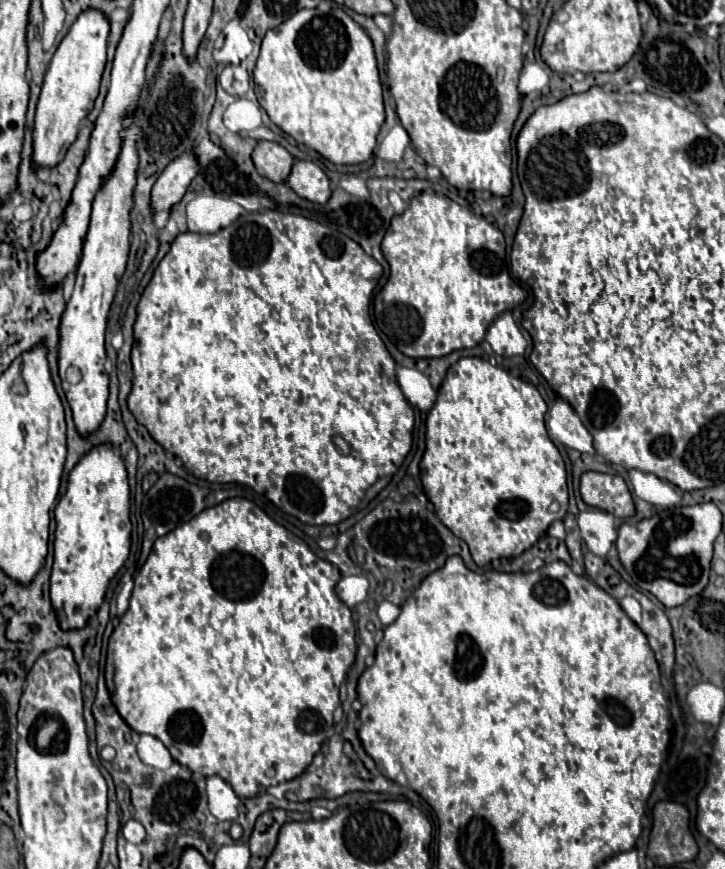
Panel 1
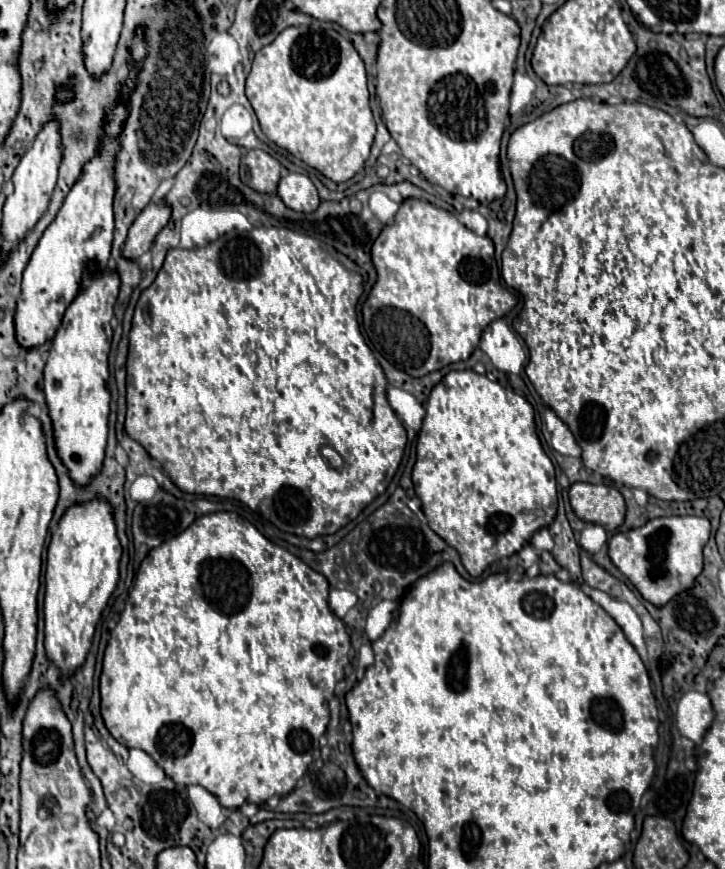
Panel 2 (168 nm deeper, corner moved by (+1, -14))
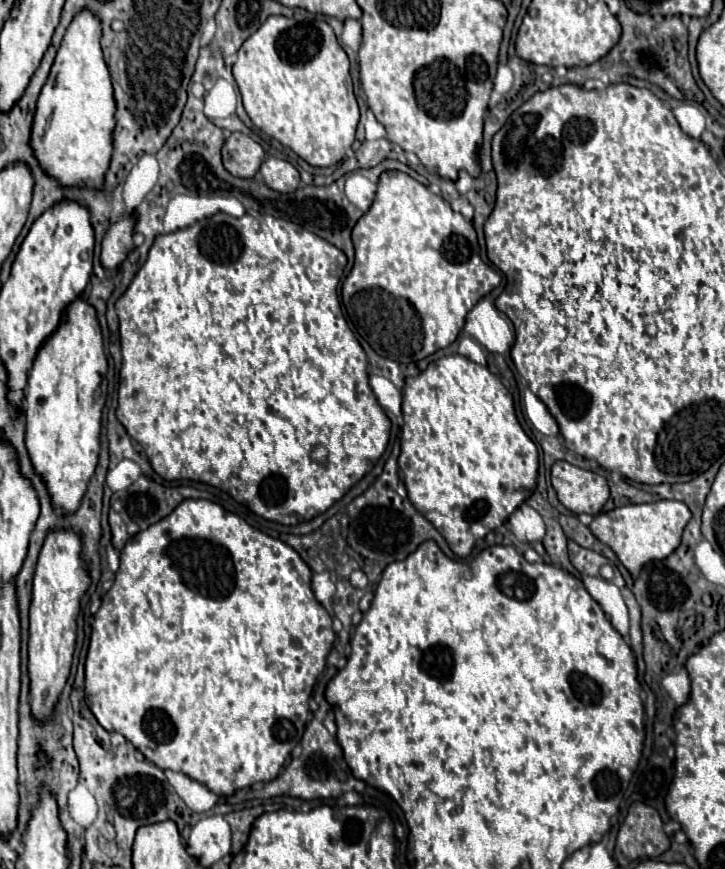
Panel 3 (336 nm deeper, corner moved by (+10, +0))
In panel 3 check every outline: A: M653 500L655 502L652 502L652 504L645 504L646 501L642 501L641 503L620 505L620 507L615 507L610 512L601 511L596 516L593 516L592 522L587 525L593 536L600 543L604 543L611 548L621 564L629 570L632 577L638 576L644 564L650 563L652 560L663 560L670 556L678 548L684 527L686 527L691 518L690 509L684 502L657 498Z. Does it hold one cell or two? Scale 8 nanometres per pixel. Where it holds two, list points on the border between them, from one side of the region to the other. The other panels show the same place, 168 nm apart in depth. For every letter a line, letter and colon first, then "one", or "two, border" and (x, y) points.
A: one

